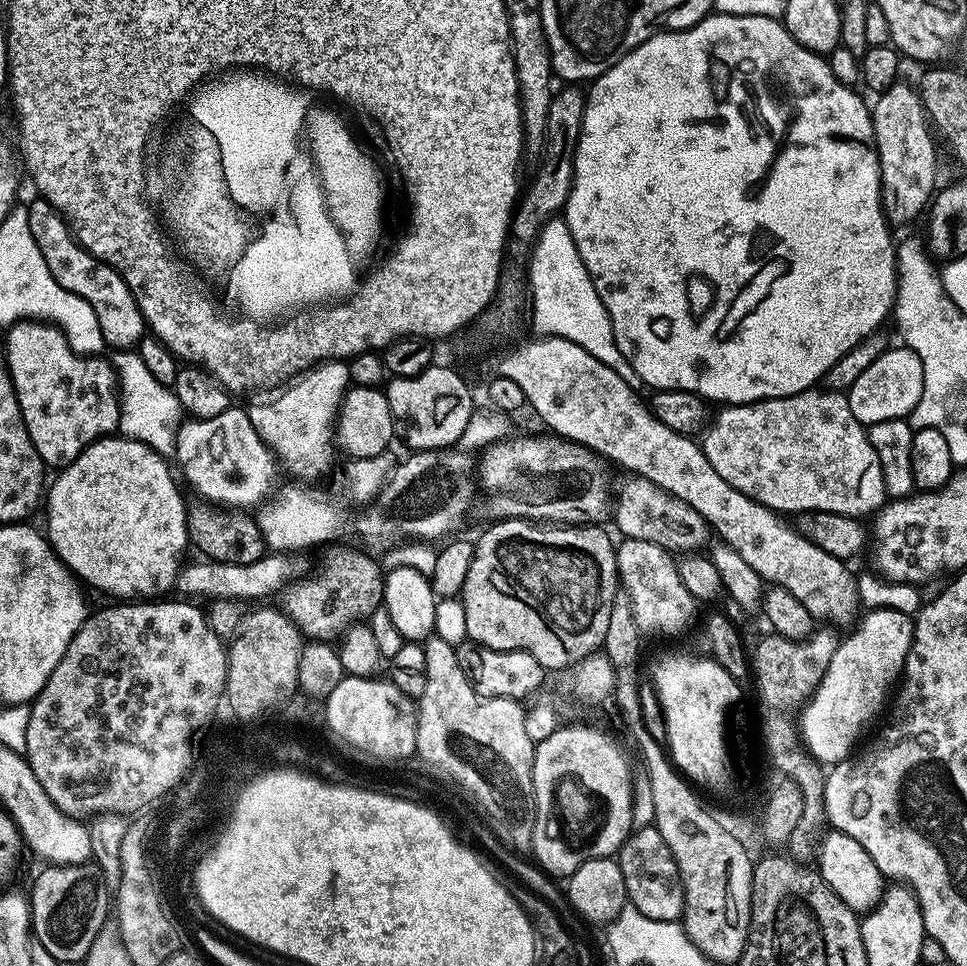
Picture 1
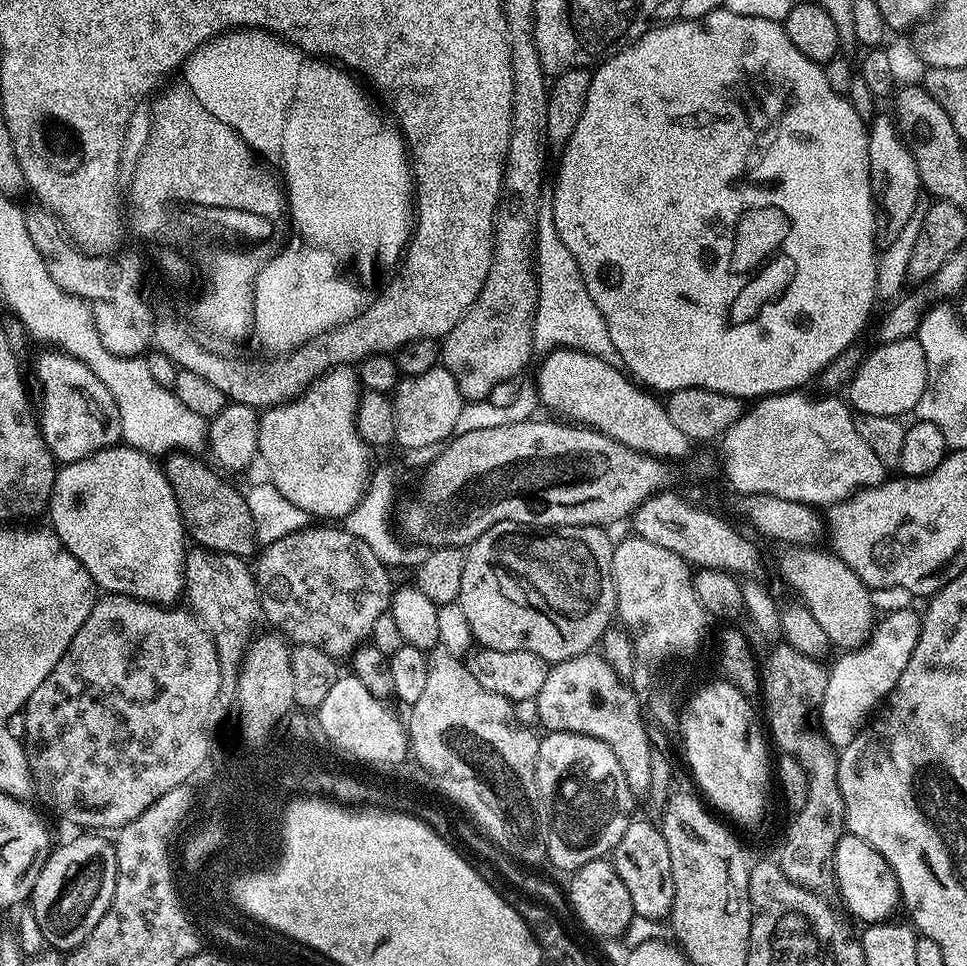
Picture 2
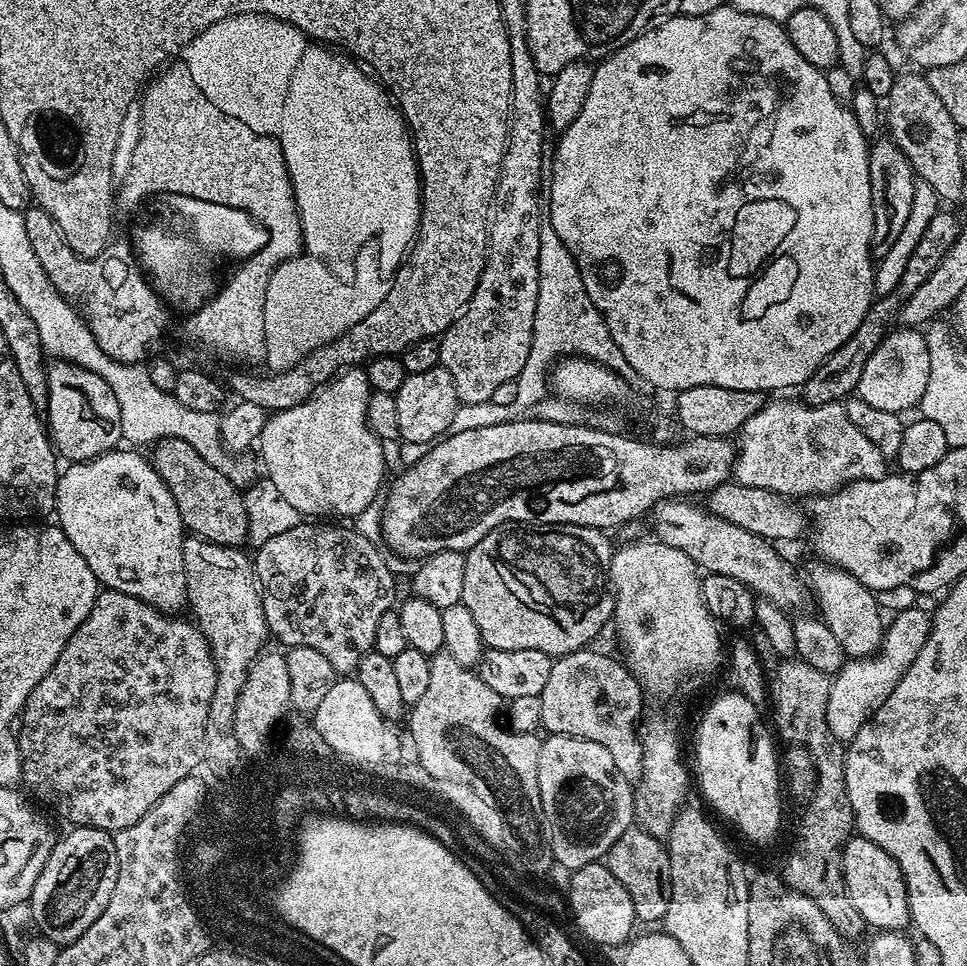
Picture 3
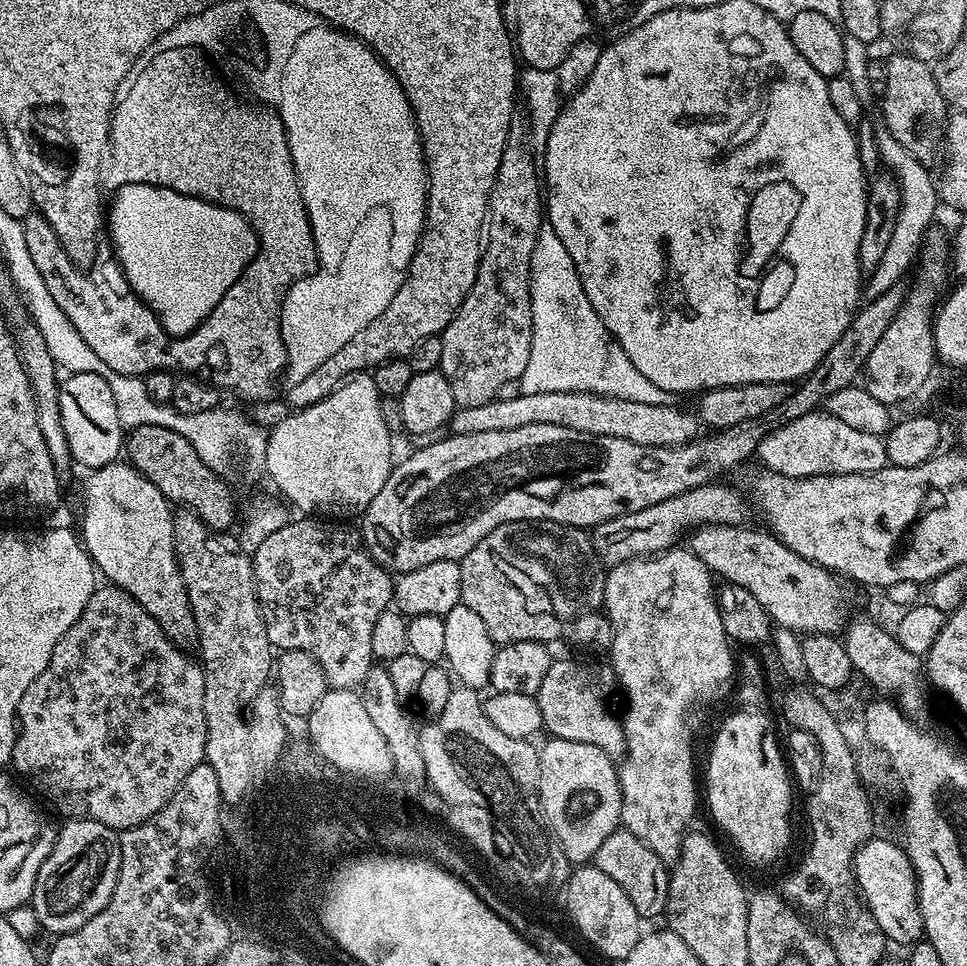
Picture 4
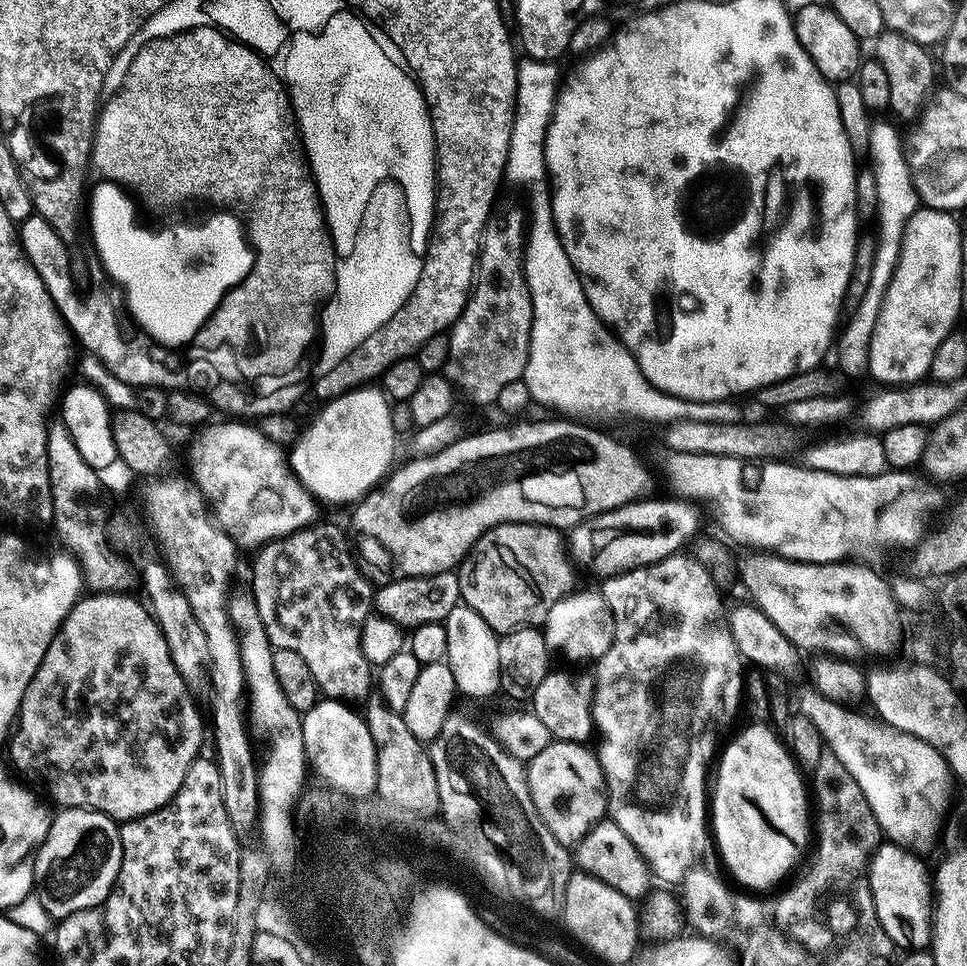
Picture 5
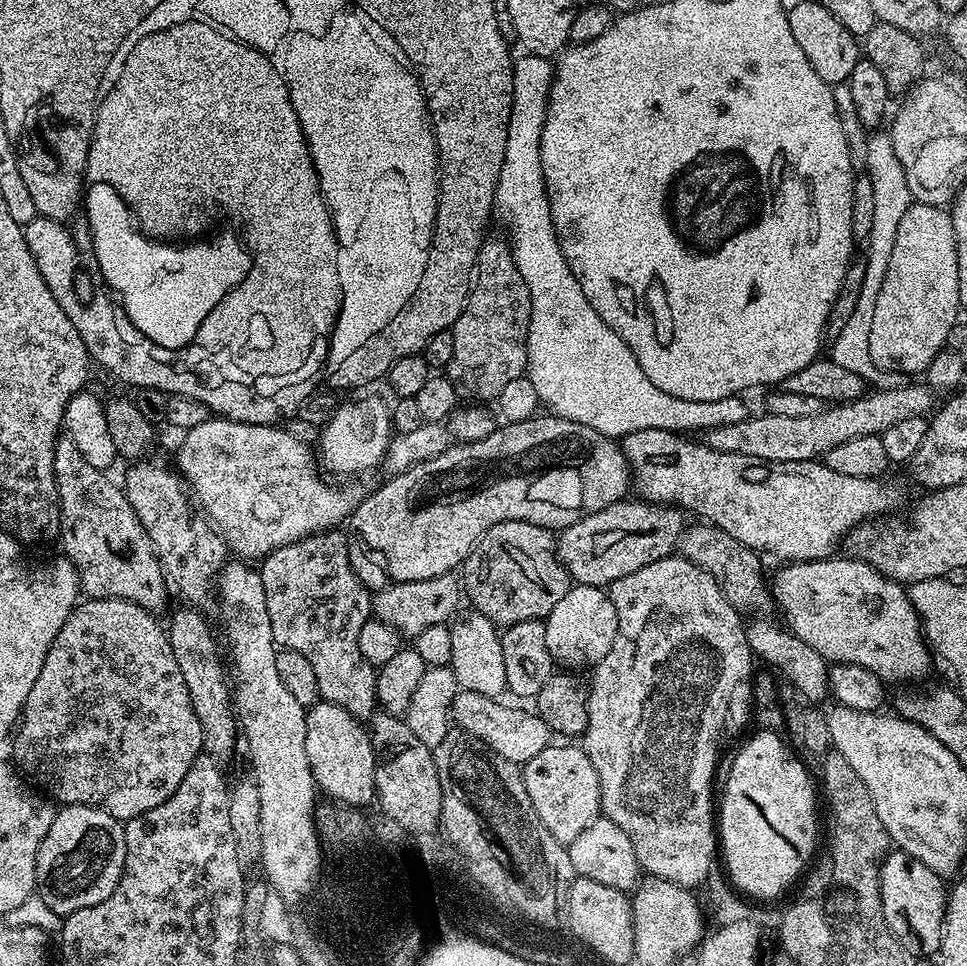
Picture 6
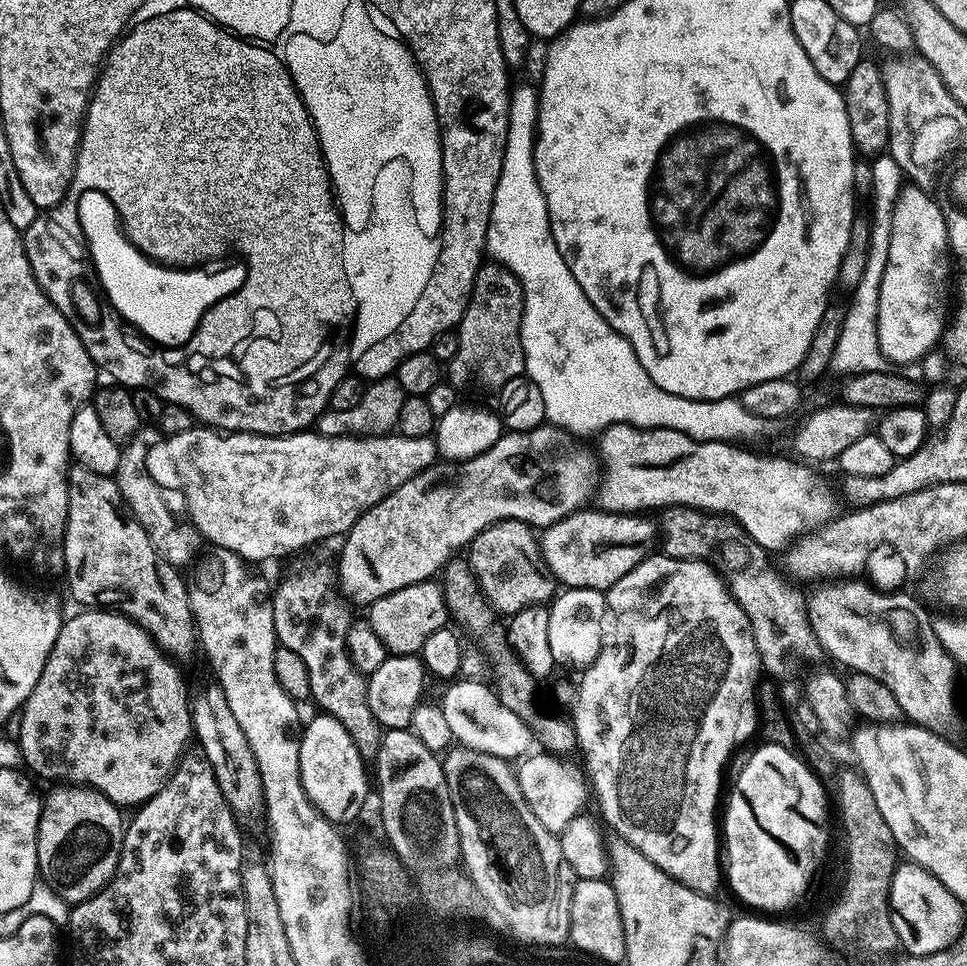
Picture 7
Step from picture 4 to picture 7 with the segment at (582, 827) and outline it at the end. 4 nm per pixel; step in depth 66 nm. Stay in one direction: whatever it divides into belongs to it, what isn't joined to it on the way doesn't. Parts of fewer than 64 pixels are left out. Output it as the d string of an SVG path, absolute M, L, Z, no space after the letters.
M540 750L524 756L516 768L516 777L518 786L522 786L526 806L530 806L538 822L554 834L564 832L573 818L585 811L584 803L590 800L590 785L583 767L579 763L571 764L568 758L560 754Z

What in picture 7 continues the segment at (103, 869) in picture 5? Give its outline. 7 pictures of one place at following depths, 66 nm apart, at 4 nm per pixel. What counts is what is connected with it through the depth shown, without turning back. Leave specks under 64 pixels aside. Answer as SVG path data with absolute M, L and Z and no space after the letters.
M56 786L49 796L45 795L40 809L40 825L36 835L38 846L38 876L43 887L49 888L69 906L81 904L83 900L101 892L116 874L116 867L122 854L125 817L120 817L121 809L111 804L101 792L79 786Z

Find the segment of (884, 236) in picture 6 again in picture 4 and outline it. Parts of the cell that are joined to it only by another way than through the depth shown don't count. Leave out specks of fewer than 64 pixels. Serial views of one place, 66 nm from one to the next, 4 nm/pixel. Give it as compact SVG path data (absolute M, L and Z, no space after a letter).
M885 128L879 129L876 134L881 163L896 178L900 192L900 210L896 221L893 236L885 249L885 253L872 276L867 277L866 292L869 297L878 296L888 288L901 283L902 277L913 267L919 250L922 246L924 235L933 225L933 220L938 206L940 207L939 189L935 179L931 178L929 167L912 156L892 134Z

